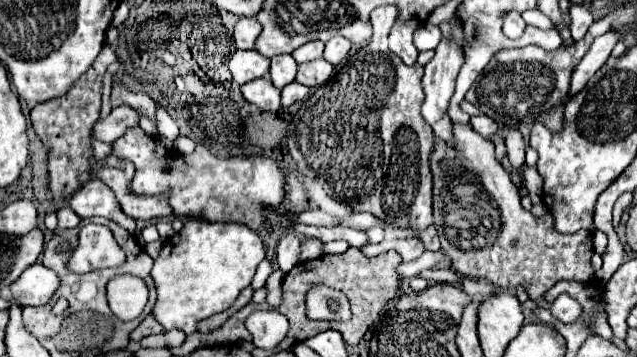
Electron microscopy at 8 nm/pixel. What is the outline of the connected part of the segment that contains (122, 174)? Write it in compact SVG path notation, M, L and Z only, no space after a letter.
M109 45L101 49L89 71L85 71L73 87L67 91L67 95L61 95L57 99L49 99L45 103L39 103L31 111L31 123L35 133L41 137L41 141L49 147L49 195L51 203L55 207L65 205L73 193L79 191L87 181L99 179L105 183L121 203L121 209L133 217L133 219L157 219L167 217L173 213L167 195L135 195L130 190L130 184L135 175L134 165L127 160L119 159L115 155L107 155L105 159L95 161L93 159L93 125L99 121L99 109L101 109L101 79L103 73L111 63L115 63L115 53Z

